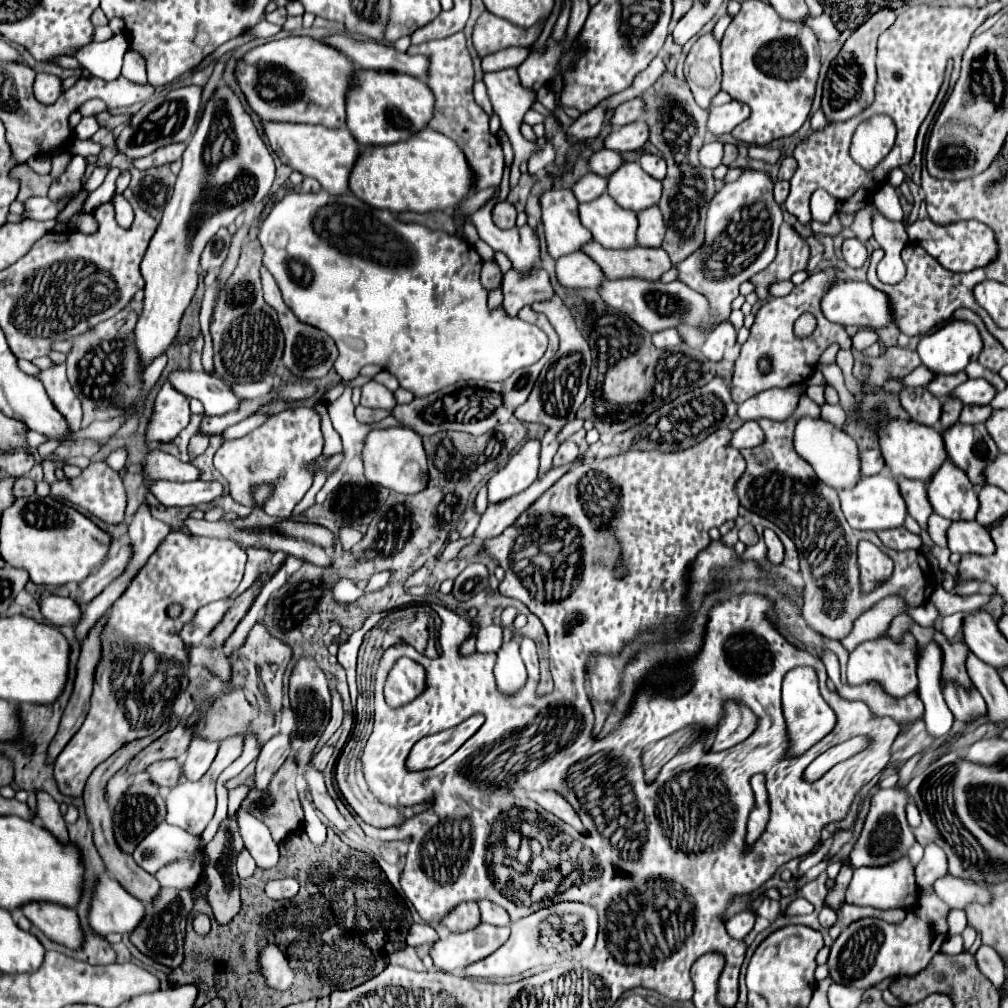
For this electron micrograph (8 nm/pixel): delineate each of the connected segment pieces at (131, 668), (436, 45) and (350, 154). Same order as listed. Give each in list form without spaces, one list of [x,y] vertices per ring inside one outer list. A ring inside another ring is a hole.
[[[178,530],[162,540],[154,556],[150,556],[148,568],[142,568],[134,584],[130,584],[106,616],[100,634],[102,656],[94,670],[88,718],[54,762],[54,778],[60,794],[82,796],[84,784],[98,764],[132,740],[150,736],[172,716],[176,696],[188,686],[190,660],[180,630],[194,618],[198,608],[228,598],[238,588],[244,576],[244,564],[246,552],[230,540],[184,536]],[[172,602],[184,606],[182,616],[176,620],[166,616],[166,608]],[[144,660],[150,660],[150,676]]]
[[[462,32],[434,40],[434,42],[424,42],[418,46],[408,48],[410,54],[422,54],[428,56],[430,60],[430,70],[428,70],[428,88],[434,94],[434,114],[428,122],[428,128],[452,138],[460,150],[464,152],[468,166],[474,174],[474,192],[480,192],[484,188],[496,186],[502,180],[504,172],[504,156],[498,138],[494,138],[488,130],[488,116],[486,112],[474,102],[472,96],[472,84],[474,84],[474,68],[472,68],[472,57],[467,47],[467,39]]]
[[[262,120],[262,128],[282,164],[290,166],[292,170],[298,170],[304,176],[316,178],[320,186],[334,196],[348,192],[348,176],[358,158],[358,144],[350,136],[350,130],[346,126],[326,128],[326,126]]]

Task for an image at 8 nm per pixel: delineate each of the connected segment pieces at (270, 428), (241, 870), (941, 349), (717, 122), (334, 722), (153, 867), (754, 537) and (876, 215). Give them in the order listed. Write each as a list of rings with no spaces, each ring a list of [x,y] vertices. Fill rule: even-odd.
[[[298,406],[272,416],[266,424],[242,438],[224,441],[213,463],[216,470],[230,482],[230,496],[238,504],[252,510],[264,510],[268,516],[288,518],[312,486],[314,462],[322,454],[322,446],[324,438],[320,430],[320,414],[314,408]],[[262,484],[270,486],[272,492],[262,504],[258,504],[252,498],[252,492]]]
[[[242,850],[242,852],[238,854],[238,876],[240,876],[240,878],[248,878],[248,876],[254,874],[254,870],[256,870],[254,858],[250,856],[248,850]]]
[[[950,320],[942,328],[924,334],[916,348],[922,364],[936,374],[956,374],[982,352],[978,328],[966,320]]]
[[[728,102],[724,106],[714,106],[710,110],[710,118],[708,118],[708,130],[716,136],[720,134],[728,134],[732,132],[740,122],[744,122],[750,116],[750,108],[742,102]]]
[[[338,692],[332,694],[332,704],[330,709],[330,720],[328,726],[322,733],[322,736],[317,744],[315,752],[318,752],[330,739],[332,734],[341,726],[344,718],[344,710],[341,696]]]
[[[166,822],[158,824],[134,850],[134,860],[140,868],[150,874],[156,874],[164,864],[172,860],[192,858],[198,854],[200,838],[186,836],[180,828],[174,828]]]
[[[746,524],[746,526],[742,526],[742,528],[738,530],[738,538],[740,538],[744,544],[756,544],[756,542],[758,542],[758,534],[756,534],[754,526],[750,526],[750,524]]]
[[[880,210],[872,212],[874,240],[908,240],[906,226],[902,222],[888,220]]]

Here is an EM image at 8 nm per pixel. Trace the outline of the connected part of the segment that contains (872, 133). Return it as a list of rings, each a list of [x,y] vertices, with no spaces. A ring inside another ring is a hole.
[[[872,116],[852,136],[850,156],[864,170],[874,168],[894,146],[896,126],[890,116]]]

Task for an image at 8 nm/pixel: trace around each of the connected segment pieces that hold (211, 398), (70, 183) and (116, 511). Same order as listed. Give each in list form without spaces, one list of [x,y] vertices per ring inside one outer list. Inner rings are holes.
[[[174,370],[170,372],[168,382],[184,396],[198,398],[204,404],[208,416],[222,416],[222,412],[230,412],[240,404],[226,382],[218,380],[216,376],[208,376],[206,372]]]
[[[74,156],[74,158],[68,162],[68,168],[52,182],[52,188],[48,190],[50,200],[55,202],[58,200],[60,194],[66,194],[66,192],[70,194],[70,192],[76,192],[78,188],[81,188],[85,169],[86,159]],[[60,186],[63,187],[62,190],[60,190]]]
[[[92,462],[88,468],[82,470],[78,478],[56,480],[50,487],[52,497],[86,508],[90,514],[94,514],[106,524],[120,524],[124,520],[124,510],[126,510],[124,482],[122,482],[122,476],[116,470],[112,470],[106,462]]]

